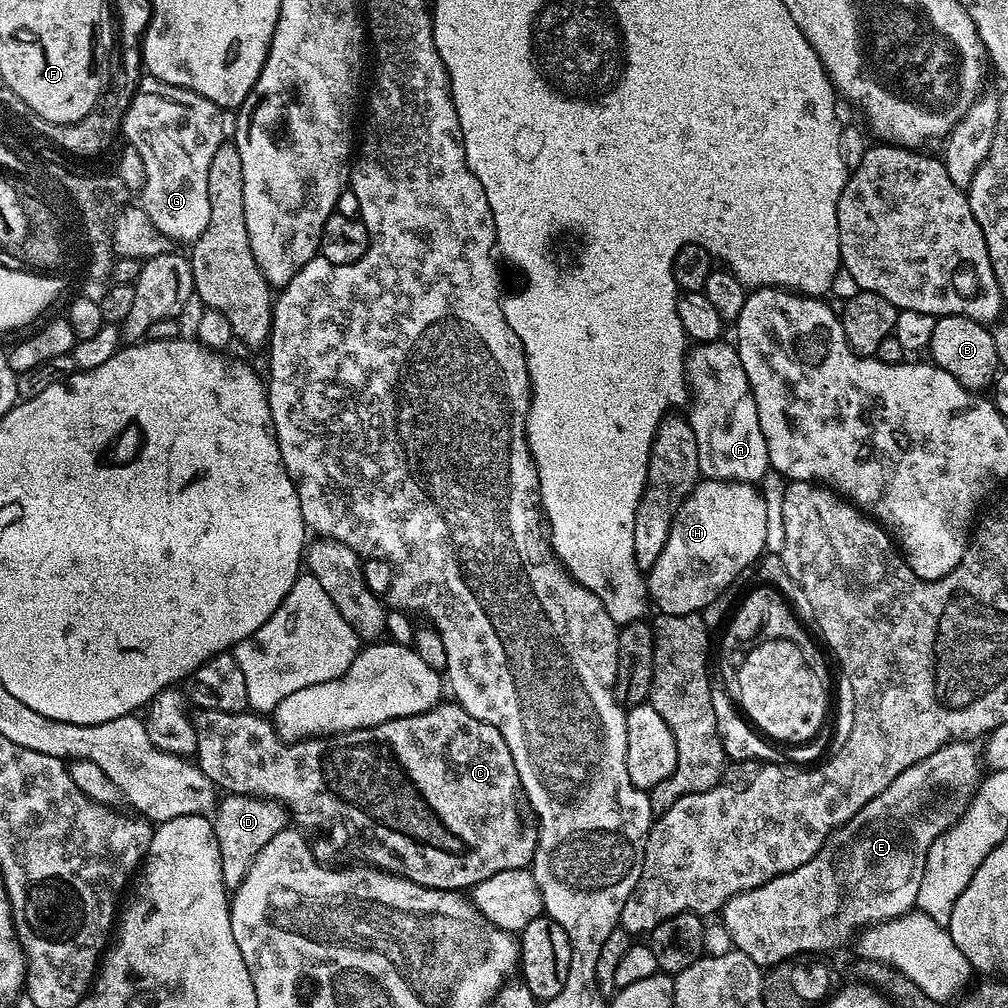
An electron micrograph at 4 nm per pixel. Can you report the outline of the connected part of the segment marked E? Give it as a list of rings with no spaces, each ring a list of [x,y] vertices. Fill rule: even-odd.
[[[953,742],[940,748],[934,754],[930,754],[930,758],[922,758],[922,762],[902,770],[902,774],[898,774],[898,778],[894,778],[894,782],[890,782],[890,786],[886,786],[886,790],[882,790],[882,794],[878,794],[878,798],[866,802],[866,806],[862,806],[862,810],[858,810],[858,814],[854,814],[854,818],[847,820],[841,828],[837,828],[818,850],[818,854],[814,854],[814,858],[810,858],[810,862],[798,866],[793,872],[784,872],[781,876],[774,876],[770,882],[766,882],[754,890],[746,890],[740,892],[734,898],[730,898],[723,906],[722,917],[724,916],[724,928],[728,931],[729,938],[732,939],[731,947],[752,959],[759,966],[771,966],[783,960],[788,960],[791,956],[828,954],[824,952],[828,952],[831,948],[836,948],[839,944],[844,943],[848,935],[850,935],[849,938],[853,935],[852,930],[854,928],[859,929],[913,911],[916,908],[918,886],[922,886],[926,854],[930,850],[930,846],[939,838],[941,832],[945,832],[955,820],[962,818],[962,814],[972,801],[972,793],[976,791],[982,779],[982,771],[980,772],[982,764],[978,759],[977,749],[975,752],[972,747],[973,745],[968,742]]]

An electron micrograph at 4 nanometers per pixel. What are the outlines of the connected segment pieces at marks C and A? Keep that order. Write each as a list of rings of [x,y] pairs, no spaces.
[[[441,702],[435,708],[426,710],[422,714],[414,714],[413,716],[403,716],[402,718],[394,718],[382,722],[378,726],[370,726],[369,728],[356,728],[352,732],[339,732],[336,736],[318,736],[314,740],[298,740],[289,742],[284,740],[276,732],[276,726],[271,719],[265,718],[263,715],[257,714],[251,710],[239,712],[238,714],[226,714],[222,710],[206,710],[205,708],[196,708],[194,712],[194,723],[196,725],[196,733],[198,734],[198,746],[196,747],[195,763],[199,764],[202,774],[206,774],[206,778],[210,778],[210,782],[217,789],[223,790],[228,794],[237,796],[262,796],[265,798],[273,798],[286,804],[288,810],[294,813],[294,820],[300,824],[306,824],[310,828],[321,828],[322,831],[328,832],[328,837],[321,842],[320,848],[326,855],[332,856],[335,852],[345,852],[348,856],[361,856],[363,863],[375,868],[381,868],[384,872],[393,872],[395,876],[404,876],[410,882],[418,882],[427,888],[447,888],[449,890],[471,890],[477,884],[483,882],[486,878],[490,878],[494,874],[498,874],[502,870],[514,870],[515,868],[528,868],[531,865],[534,854],[536,853],[536,843],[538,842],[539,827],[536,823],[536,815],[532,812],[532,806],[528,801],[528,795],[524,792],[524,787],[520,781],[518,774],[518,766],[514,766],[514,758],[510,754],[510,746],[506,746],[506,738],[502,738],[502,734],[498,734],[498,730],[494,730],[494,726],[490,726],[486,722],[482,722],[478,718],[474,718],[470,714],[466,714],[466,710],[461,704],[455,702]]]
[[[719,339],[708,343],[697,343],[686,356],[686,379],[690,389],[692,413],[686,419],[692,425],[694,438],[698,442],[698,466],[701,477],[709,480],[738,480],[741,482],[760,482],[769,475],[768,451],[762,426],[758,422],[758,406],[752,397],[750,382],[735,347],[731,343],[722,344]]]

